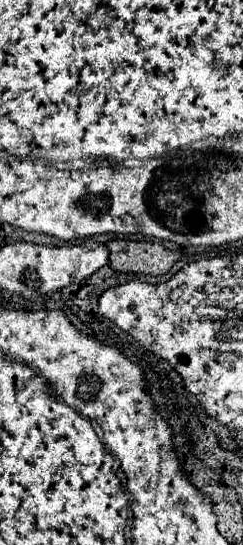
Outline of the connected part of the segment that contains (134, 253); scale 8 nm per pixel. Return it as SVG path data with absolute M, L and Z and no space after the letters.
M112 239L106 247L110 251L110 267L120 273L162 275L180 259L180 251L150 241Z

